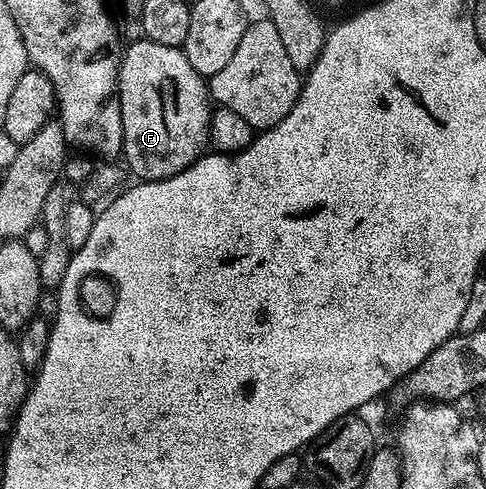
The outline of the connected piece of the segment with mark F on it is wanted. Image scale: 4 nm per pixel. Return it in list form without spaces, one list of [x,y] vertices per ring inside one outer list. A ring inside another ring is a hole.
[[[145,38],[127,43],[118,62],[118,101],[122,119],[124,164],[133,175],[134,172],[138,175],[139,181],[163,180],[180,174],[203,155],[210,139],[212,101],[207,81],[196,74],[196,70],[192,70],[192,62],[188,62],[181,48],[160,46],[160,42]]]

